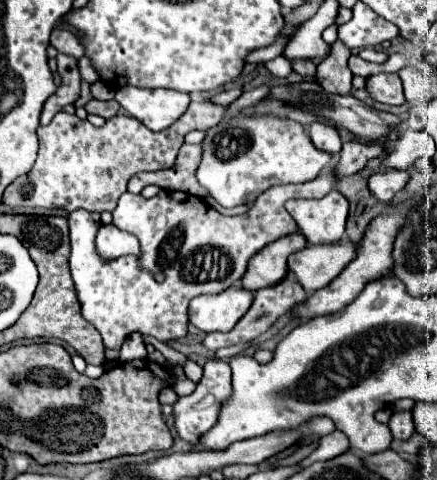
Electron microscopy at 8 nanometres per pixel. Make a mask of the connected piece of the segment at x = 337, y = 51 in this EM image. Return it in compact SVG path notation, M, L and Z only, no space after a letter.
M337 39L331 47L329 57L325 57L317 67L317 79L325 91L339 93L339 95L351 93L353 73L347 67L349 57L351 57L351 49Z

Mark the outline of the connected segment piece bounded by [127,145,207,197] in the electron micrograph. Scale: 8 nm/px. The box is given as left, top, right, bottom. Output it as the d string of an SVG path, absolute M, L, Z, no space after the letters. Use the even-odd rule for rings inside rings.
M183 145L179 149L179 155L175 159L175 165L163 171L153 173L139 173L129 179L127 191L129 193L141 193L145 185L159 185L161 189L171 191L185 191L189 195L205 197L207 191L195 181L195 169L201 159L201 147L199 145Z

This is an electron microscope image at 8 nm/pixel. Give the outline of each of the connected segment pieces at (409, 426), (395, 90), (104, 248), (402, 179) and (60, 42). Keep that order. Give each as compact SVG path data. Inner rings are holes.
M399 411L393 413L391 421L389 421L389 429L393 433L395 439L409 439L415 431L415 423L413 423L413 413L411 411Z
M397 73L371 75L367 79L367 91L371 93L371 97L375 101L381 101L381 103L387 103L387 105L401 105L401 103L405 103L401 79L399 79Z
M113 223L99 227L95 243L99 255L107 259L121 255L139 255L139 241L135 239L135 235L127 231L119 231Z
M391 169L387 173L375 173L369 177L369 191L375 195L375 199L389 205L395 193L405 187L407 177L409 177L407 171L397 171L397 169Z
M57 29L51 33L51 45L65 55L71 55L75 59L83 57L83 45L77 41L77 37L69 29Z

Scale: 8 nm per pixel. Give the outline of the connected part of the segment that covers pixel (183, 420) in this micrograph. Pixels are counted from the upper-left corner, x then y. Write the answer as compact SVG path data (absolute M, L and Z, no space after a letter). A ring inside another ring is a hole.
M209 359L203 367L203 377L197 383L197 389L187 395L187 397L179 397L173 403L173 417L175 417L175 431L177 435L197 447L199 439L217 423L219 419L219 407L223 407L223 403L231 397L231 367L227 361L219 361L219 359Z

